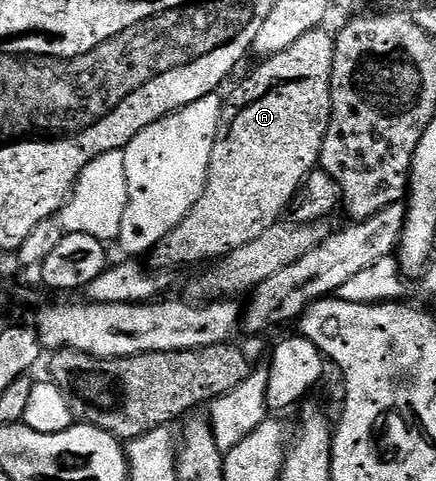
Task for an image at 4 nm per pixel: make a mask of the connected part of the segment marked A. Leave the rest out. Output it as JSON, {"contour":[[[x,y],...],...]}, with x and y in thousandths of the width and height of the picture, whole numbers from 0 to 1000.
{"contour":[[[748,58],[697,67],[697,75],[688,75],[688,83],[679,83],[679,91],[670,91],[670,100],[661,100],[651,108],[633,108],[622,121],[594,127],[589,131],[594,137],[528,198],[516,198],[509,256],[500,260],[500,287],[491,295],[472,360],[472,389],[459,416],[431,441],[431,449],[422,449],[422,457],[413,457],[413,466],[404,466],[404,474],[394,474],[394,482],[385,482],[385,491],[376,491],[376,499],[360,503],[344,522],[339,545],[346,545],[342,551],[356,563],[390,565],[397,553],[445,553],[452,545],[482,549],[493,541],[507,541],[516,528],[530,528],[541,516],[560,516],[560,507],[569,507],[569,499],[587,499],[587,491],[603,486],[612,474],[624,474],[624,466],[633,466],[654,447],[647,445],[654,437],[658,443],[661,430],[672,422],[674,405],[683,401],[713,353],[732,343],[739,324],[743,283],[752,274],[757,256],[757,160],[766,131],[766,83],[768,73],[755,71]]]}

